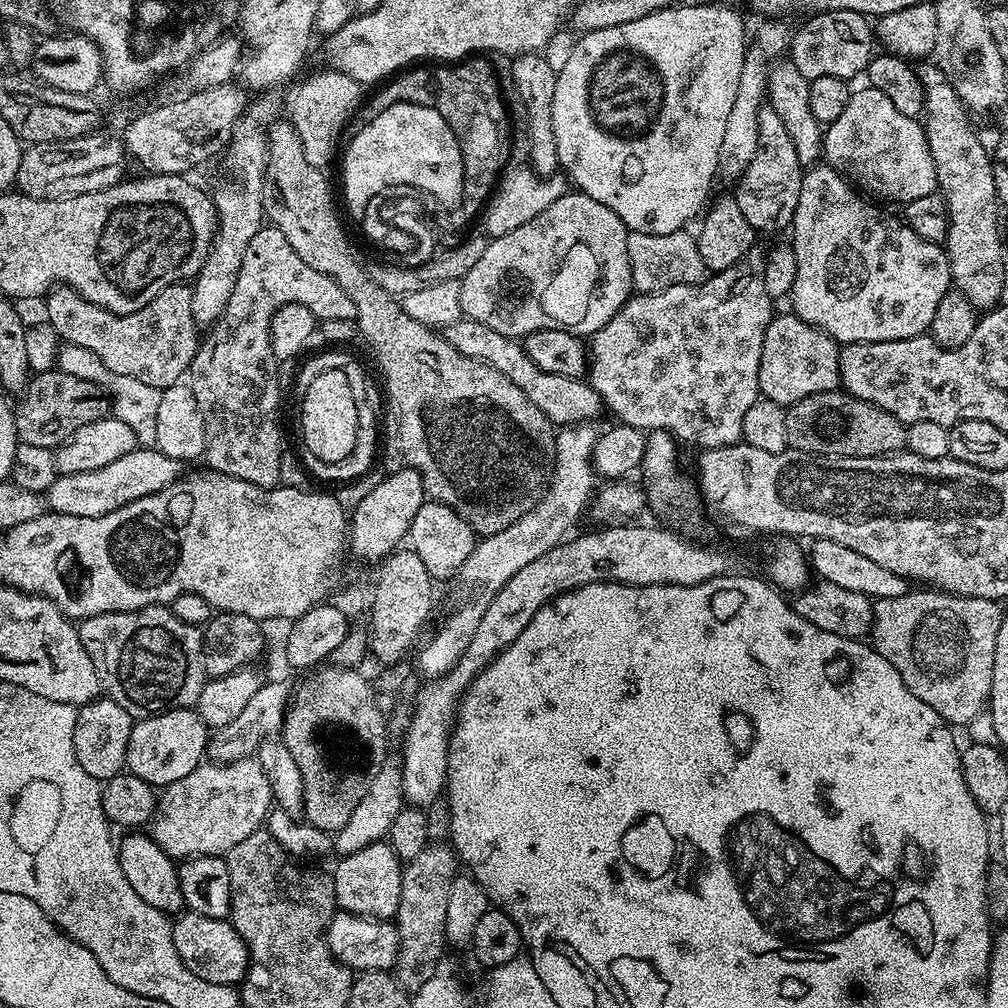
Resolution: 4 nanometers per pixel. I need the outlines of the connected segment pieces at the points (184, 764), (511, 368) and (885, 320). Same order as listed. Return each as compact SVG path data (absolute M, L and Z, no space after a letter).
M172 708L169 712L157 712L155 716L137 719L132 725L130 742L126 748L126 768L133 772L142 782L153 786L167 786L186 778L205 759L210 730L202 718L192 708Z
M467 318L443 329L442 335L448 339L450 346L454 346L462 354L472 356L475 360L494 366L494 370L506 374L506 378L510 378L510 382L514 382L514 386L518 386L518 390L522 390L522 394L526 394L526 398L530 398L530 402L534 402L534 406L538 406L538 410L542 410L542 414L546 414L546 418L552 421L553 425L587 424L595 421L594 418L600 411L605 411L604 401L592 389L587 379L575 380L542 370L542 366L538 366L534 358L526 354L519 339L498 334L498 330L490 330L490 326L482 326L482 322Z
M827 162L811 165L804 172L798 210L794 210L790 225L790 243L794 258L798 258L798 274L794 274L790 293L792 312L833 336L841 345L925 335L932 327L938 302L942 302L954 284L948 253L937 241L916 234L899 215L891 216L879 208L879 203L863 198L868 199Z

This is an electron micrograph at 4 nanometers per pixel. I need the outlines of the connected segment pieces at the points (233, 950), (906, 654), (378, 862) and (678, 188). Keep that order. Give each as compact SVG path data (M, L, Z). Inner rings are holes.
M185 911L175 917L172 937L174 950L178 950L178 958L182 958L186 970L190 970L190 974L198 974L198 978L206 978L206 982L236 986L248 972L248 947L231 919L219 920Z
M910 590L898 598L875 601L872 609L870 643L878 654L882 654L882 658L886 658L886 662L890 662L890 666L894 666L894 670L898 670L898 674L902 674L902 682L906 682L906 686L910 690L910 694L914 694L914 698L922 698L922 702L926 702L926 706L938 710L938 714L943 720L948 721L949 725L957 726L956 724L961 724L961 726L967 726L971 724L975 716L981 715L988 707L988 695L994 678L994 654L998 646L998 626L1002 615L1001 605L994 600L974 598L973 596L954 596L951 592L943 590L920 591L924 592Z
M387 842L371 844L358 854L341 856L335 861L336 869L330 875L334 882L336 903L345 912L367 916L373 920L391 921L398 910L398 898L402 898L402 862Z
M696 4L693 8L673 6L664 8L661 12L646 14L646 18L638 18L634 22L622 22L622 26L606 26L606 30L583 33L577 39L566 66L562 66L562 70L557 72L554 86L554 138L558 142L558 162L567 179L571 183L573 180L576 183L573 185L594 198L594 202L602 202L602 206L614 210L614 214L618 214L629 232L670 234L688 226L696 215L697 219L705 211L713 195L712 179L717 179L718 176L722 137L726 135L726 118L730 118L730 110L734 110L745 51L744 20L734 9L727 8L724 4Z

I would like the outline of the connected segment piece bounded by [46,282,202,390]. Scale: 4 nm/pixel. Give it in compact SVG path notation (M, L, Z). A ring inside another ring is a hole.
M181 282L166 286L158 298L154 298L142 310L134 314L114 314L102 306L94 306L79 296L73 288L57 286L48 293L47 323L52 325L59 339L66 344L86 346L94 350L102 362L116 376L138 378L146 386L168 390L171 384L185 379L192 367L192 359L202 339L198 325L194 322L192 290Z

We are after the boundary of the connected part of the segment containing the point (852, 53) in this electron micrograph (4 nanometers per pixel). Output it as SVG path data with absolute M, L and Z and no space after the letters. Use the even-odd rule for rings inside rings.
M854 10L818 12L807 17L800 29L790 36L790 59L807 80L814 78L838 78L851 81L865 71L874 55L874 28L869 17Z

